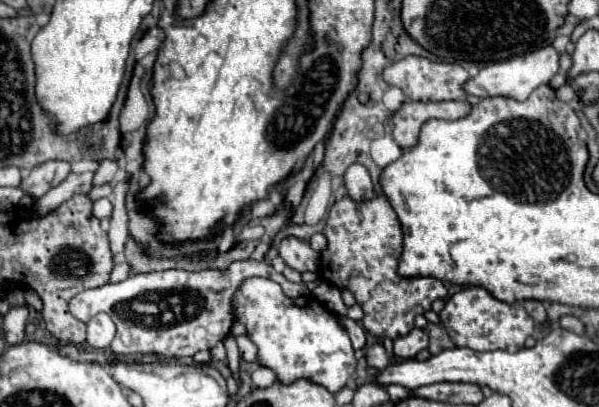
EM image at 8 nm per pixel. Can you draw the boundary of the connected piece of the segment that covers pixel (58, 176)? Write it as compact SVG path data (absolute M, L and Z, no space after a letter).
M47 161L43 165L37 165L29 171L27 177L23 177L19 189L29 193L31 197L39 199L43 197L51 187L59 185L69 175L69 163L65 161Z

